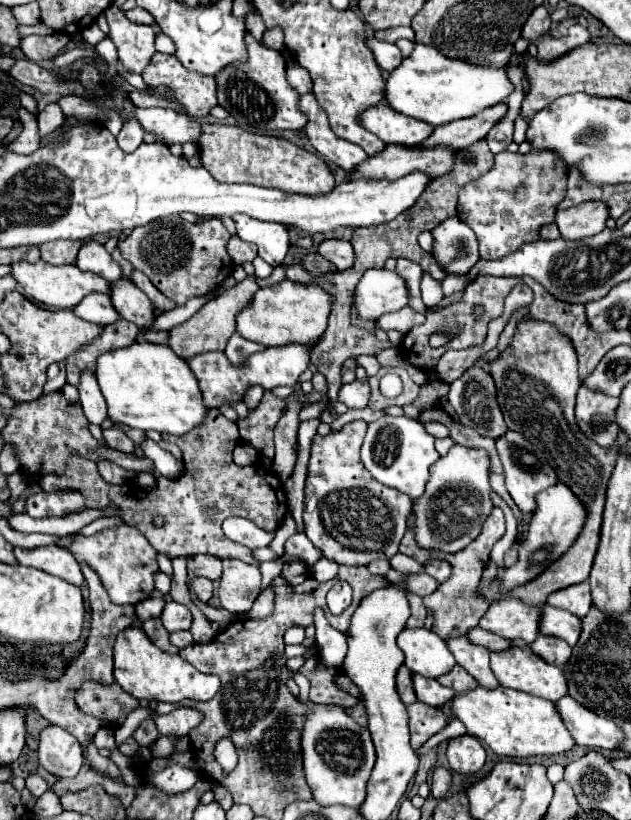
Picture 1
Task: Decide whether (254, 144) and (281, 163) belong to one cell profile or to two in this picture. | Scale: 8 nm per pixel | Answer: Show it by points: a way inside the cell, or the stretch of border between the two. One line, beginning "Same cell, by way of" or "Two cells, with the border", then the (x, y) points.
Same cell, by way of (260, 165)

